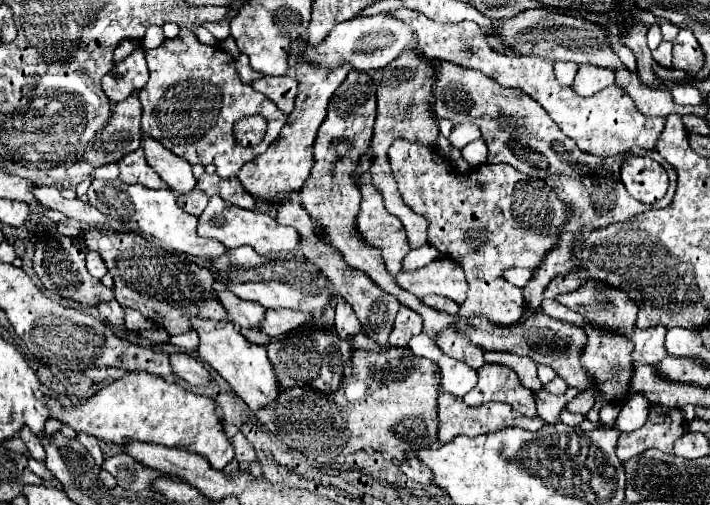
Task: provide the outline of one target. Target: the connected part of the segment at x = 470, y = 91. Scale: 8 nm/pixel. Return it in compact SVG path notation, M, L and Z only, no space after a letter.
M434 62L438 70L436 86L434 86L434 112L438 118L446 118L450 122L474 122L482 130L482 138L488 144L488 158L498 158L500 162L512 164L516 170L540 176L546 180L570 208L570 218L566 222L564 234L558 240L558 248L546 255L544 272L534 272L534 278L524 288L526 304L530 308L540 308L546 286L558 276L568 272L580 272L580 266L574 264L574 242L576 236L584 230L606 228L616 222L626 222L646 210L664 208L672 202L676 190L676 172L668 162L664 168L670 176L668 194L656 204L636 202L624 188L620 180L620 166L624 158L596 158L592 154L582 152L574 140L570 140L548 116L548 112L526 92L516 88L504 88L496 80L490 80L486 74L470 68L460 68L452 62Z

